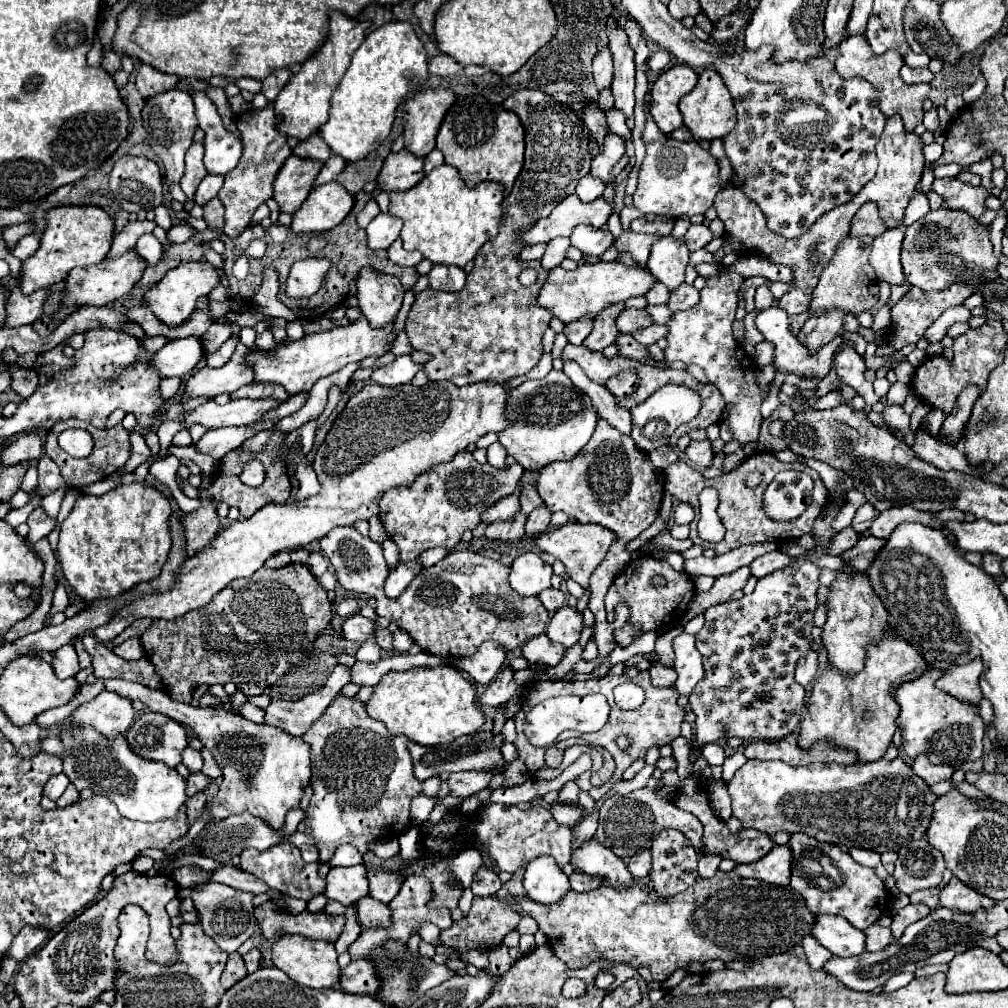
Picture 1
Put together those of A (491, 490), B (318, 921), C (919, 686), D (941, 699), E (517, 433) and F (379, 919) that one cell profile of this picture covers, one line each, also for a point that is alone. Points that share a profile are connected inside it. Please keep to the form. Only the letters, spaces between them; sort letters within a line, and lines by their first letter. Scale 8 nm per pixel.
A
B
C D
E
F

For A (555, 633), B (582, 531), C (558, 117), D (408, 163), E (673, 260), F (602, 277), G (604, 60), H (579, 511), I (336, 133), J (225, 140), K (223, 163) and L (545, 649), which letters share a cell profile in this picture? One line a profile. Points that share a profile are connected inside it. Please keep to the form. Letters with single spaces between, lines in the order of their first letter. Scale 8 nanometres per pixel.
A
B
C
D
E
F
G
H
I
J K
L

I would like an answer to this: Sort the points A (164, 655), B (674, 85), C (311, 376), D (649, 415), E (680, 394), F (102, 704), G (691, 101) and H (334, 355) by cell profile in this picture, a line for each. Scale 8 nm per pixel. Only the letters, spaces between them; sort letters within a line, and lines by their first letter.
A
B
C H
D E
F
G

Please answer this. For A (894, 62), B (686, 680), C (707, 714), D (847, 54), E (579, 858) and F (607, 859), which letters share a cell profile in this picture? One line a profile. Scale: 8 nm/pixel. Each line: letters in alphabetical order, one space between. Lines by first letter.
A D
B
C
E F

